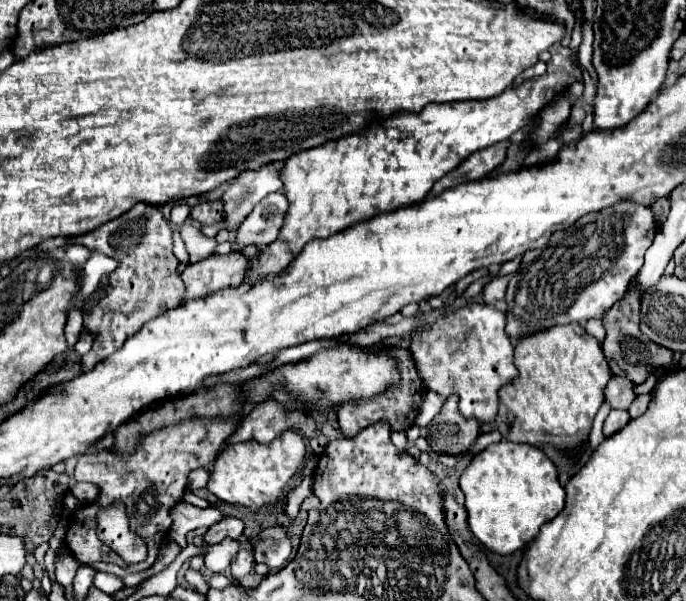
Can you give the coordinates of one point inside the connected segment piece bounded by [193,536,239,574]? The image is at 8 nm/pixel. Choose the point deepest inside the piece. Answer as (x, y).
(217, 557)

